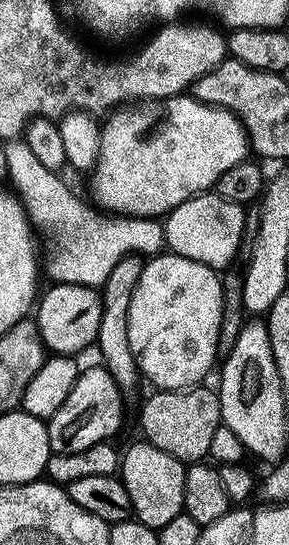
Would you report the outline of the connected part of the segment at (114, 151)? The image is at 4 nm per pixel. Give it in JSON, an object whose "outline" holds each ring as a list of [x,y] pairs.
{"outline":[[[192,95],[121,107],[108,119],[101,128],[100,157],[90,177],[91,200],[112,215],[163,218],[191,197],[209,192],[222,174],[250,153],[243,123],[228,109],[203,105]]]}

